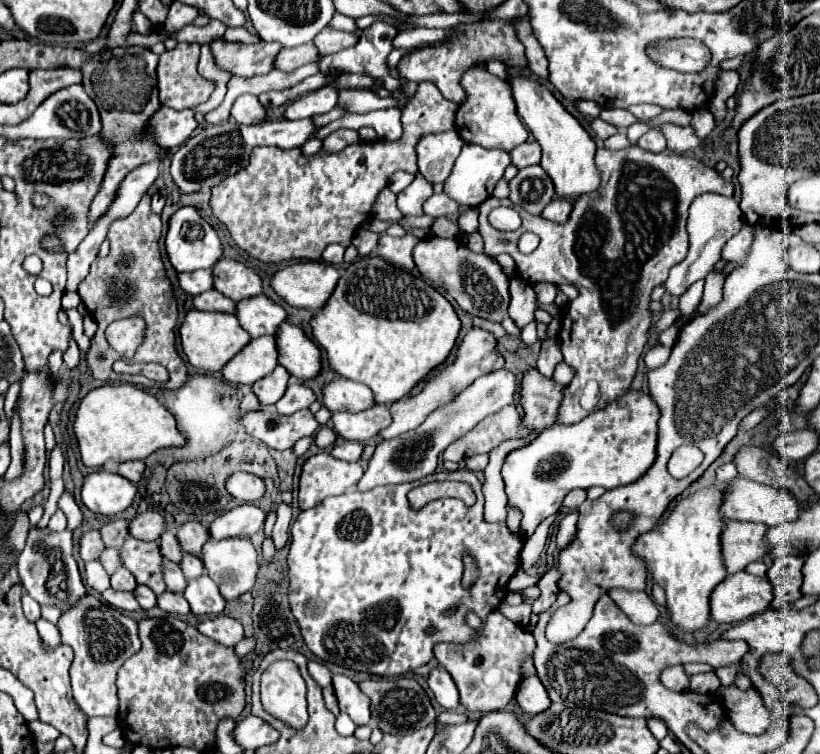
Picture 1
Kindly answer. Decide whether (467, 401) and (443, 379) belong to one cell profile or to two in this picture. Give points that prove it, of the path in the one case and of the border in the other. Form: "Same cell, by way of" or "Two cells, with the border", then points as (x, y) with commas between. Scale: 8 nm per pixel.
Two cells, with the border (427, 418), (433, 411), (455, 400), (477, 379), (494, 372)

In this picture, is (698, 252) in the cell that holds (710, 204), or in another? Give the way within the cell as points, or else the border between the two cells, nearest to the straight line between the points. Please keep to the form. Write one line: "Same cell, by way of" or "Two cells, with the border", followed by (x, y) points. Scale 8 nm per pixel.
Same cell, by way of (709, 228)

